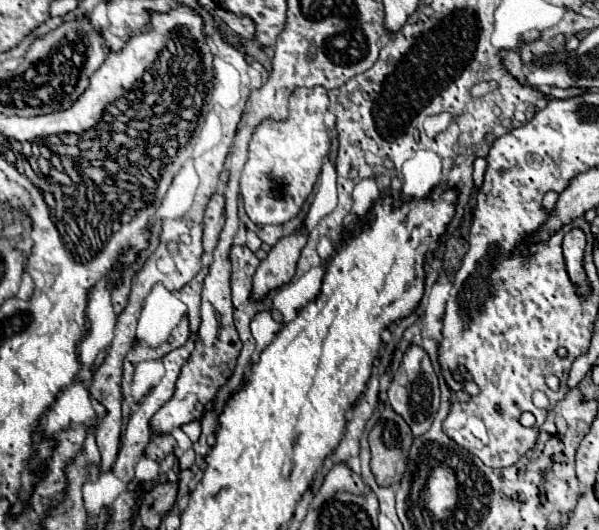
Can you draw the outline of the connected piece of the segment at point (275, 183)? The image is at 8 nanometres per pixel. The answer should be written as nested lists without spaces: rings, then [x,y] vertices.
[[[324,87],[296,89],[290,95],[290,117],[284,123],[264,121],[250,139],[250,153],[240,177],[240,195],[248,217],[256,225],[282,225],[302,211],[314,183],[322,171],[324,159],[330,155],[330,135],[324,125],[324,113],[328,109],[328,91]]]

